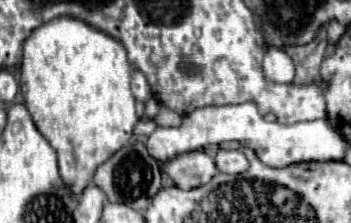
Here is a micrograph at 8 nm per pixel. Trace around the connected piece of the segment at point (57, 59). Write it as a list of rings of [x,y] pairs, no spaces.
[[[55,18],[39,26],[23,44],[21,92],[37,130],[49,140],[59,156],[59,172],[73,194],[81,194],[91,184],[95,170],[121,150],[139,122],[135,98],[131,94],[131,66],[125,48],[115,38],[79,22],[77,18]]]

